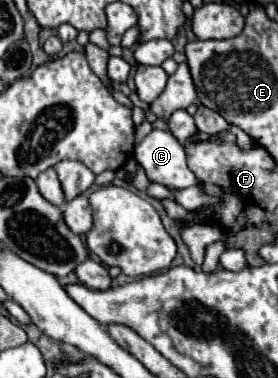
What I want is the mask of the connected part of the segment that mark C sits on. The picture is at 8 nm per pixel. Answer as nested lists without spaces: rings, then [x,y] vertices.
[[[151,130],[151,134],[135,146],[135,160],[145,170],[149,182],[157,182],[173,190],[199,184],[197,176],[187,166],[185,148],[169,132]]]

